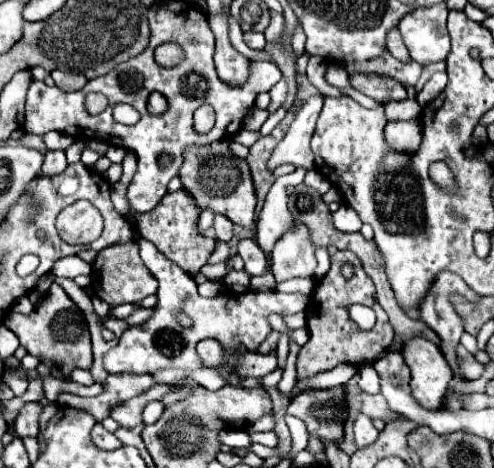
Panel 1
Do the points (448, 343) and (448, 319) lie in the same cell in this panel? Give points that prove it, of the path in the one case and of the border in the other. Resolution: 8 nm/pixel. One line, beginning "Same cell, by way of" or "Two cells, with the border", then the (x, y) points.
Same cell, by way of (446, 331)

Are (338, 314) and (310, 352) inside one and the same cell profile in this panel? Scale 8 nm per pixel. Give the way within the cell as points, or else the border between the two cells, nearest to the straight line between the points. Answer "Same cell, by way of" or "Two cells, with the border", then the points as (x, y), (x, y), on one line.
Same cell, by way of (323, 331)

